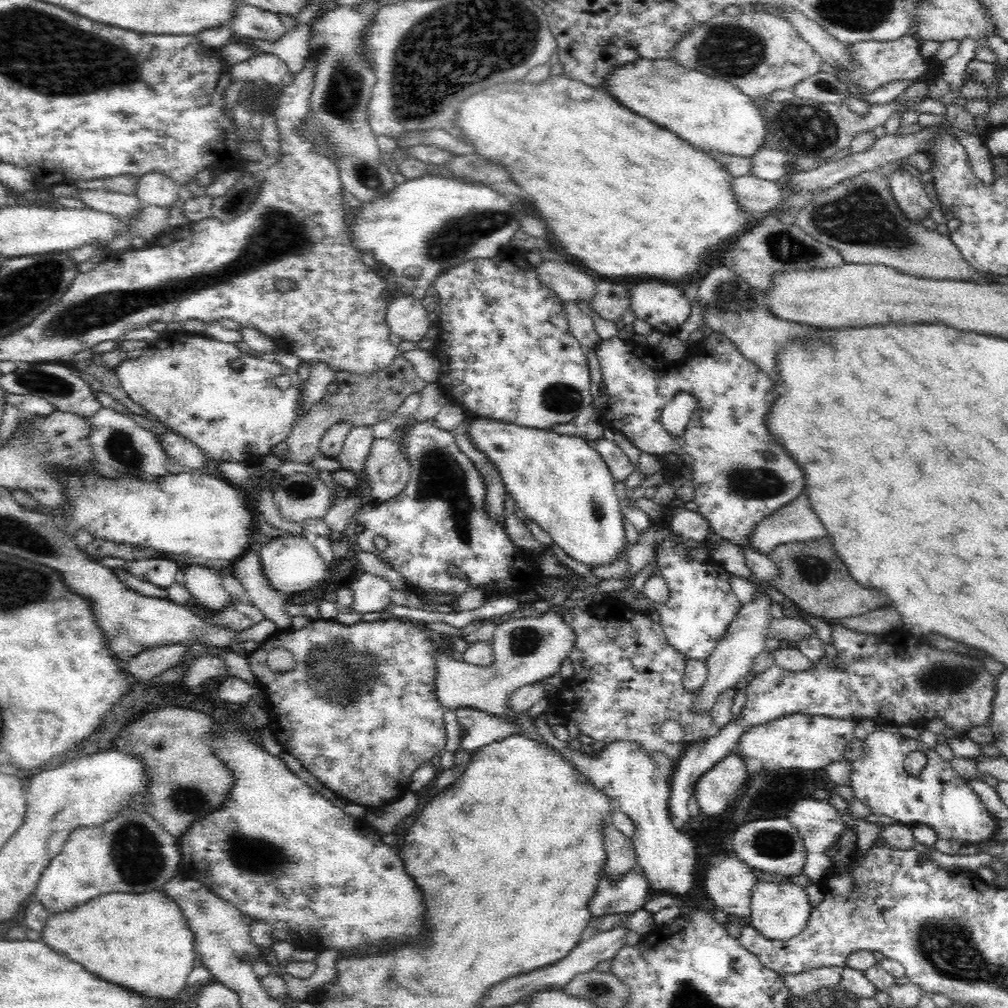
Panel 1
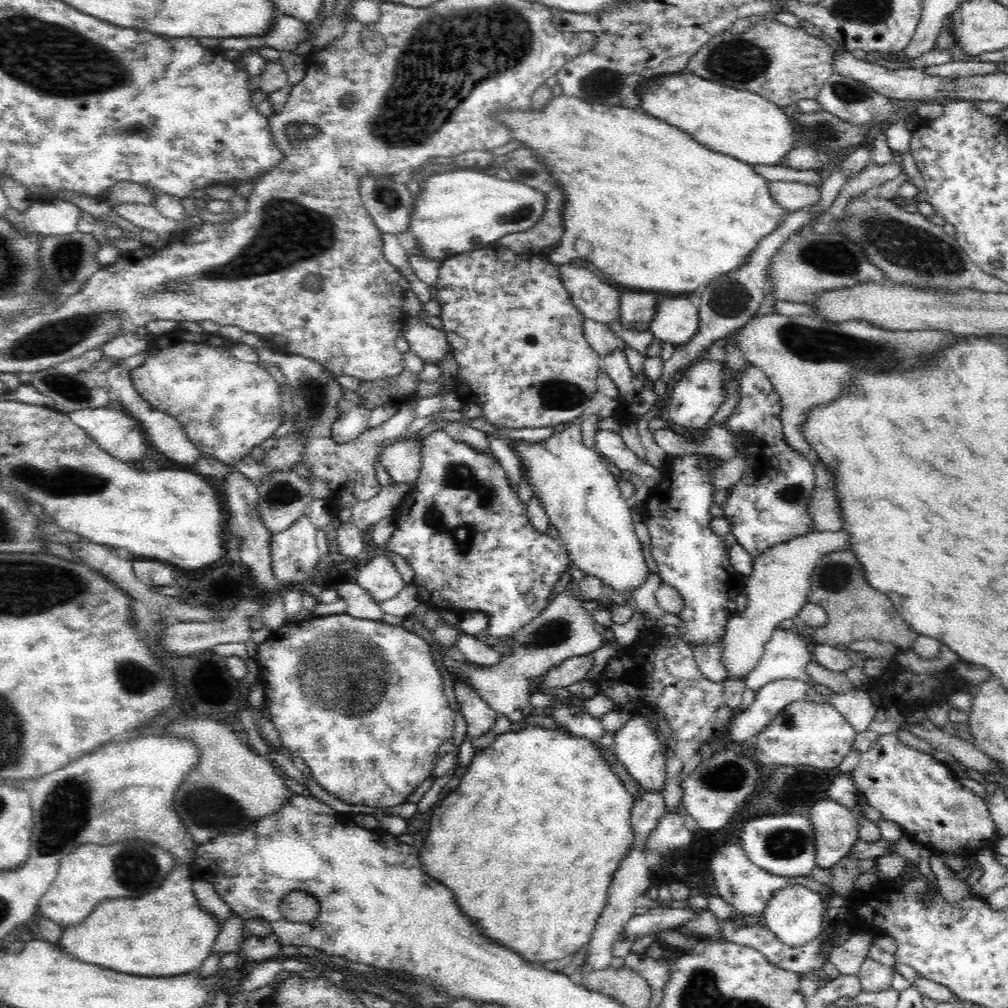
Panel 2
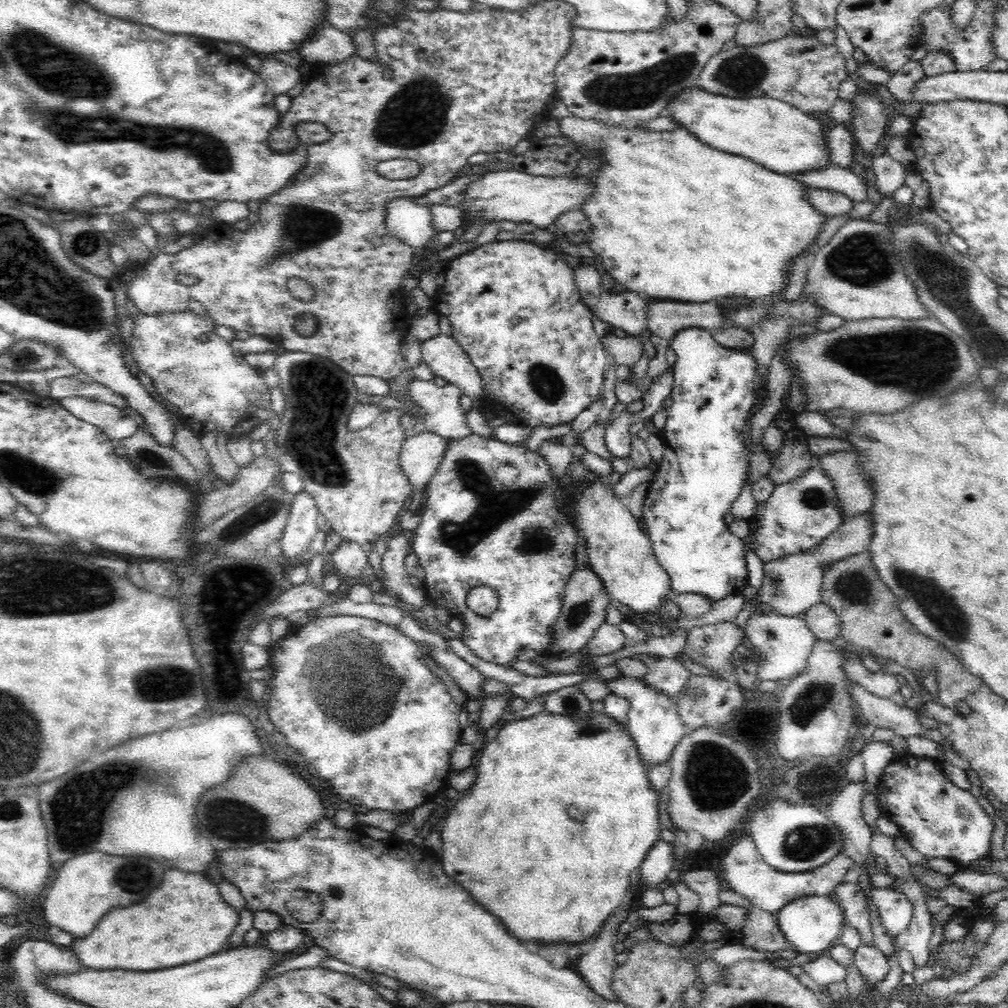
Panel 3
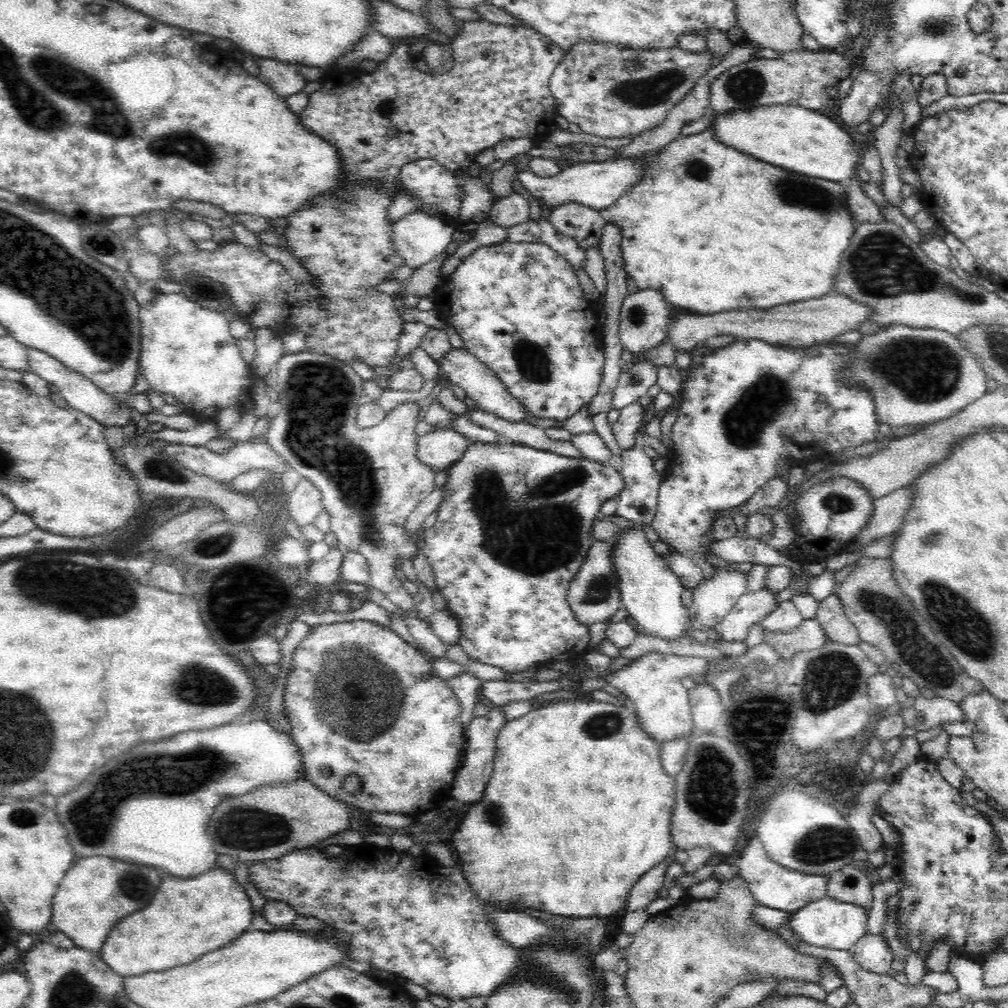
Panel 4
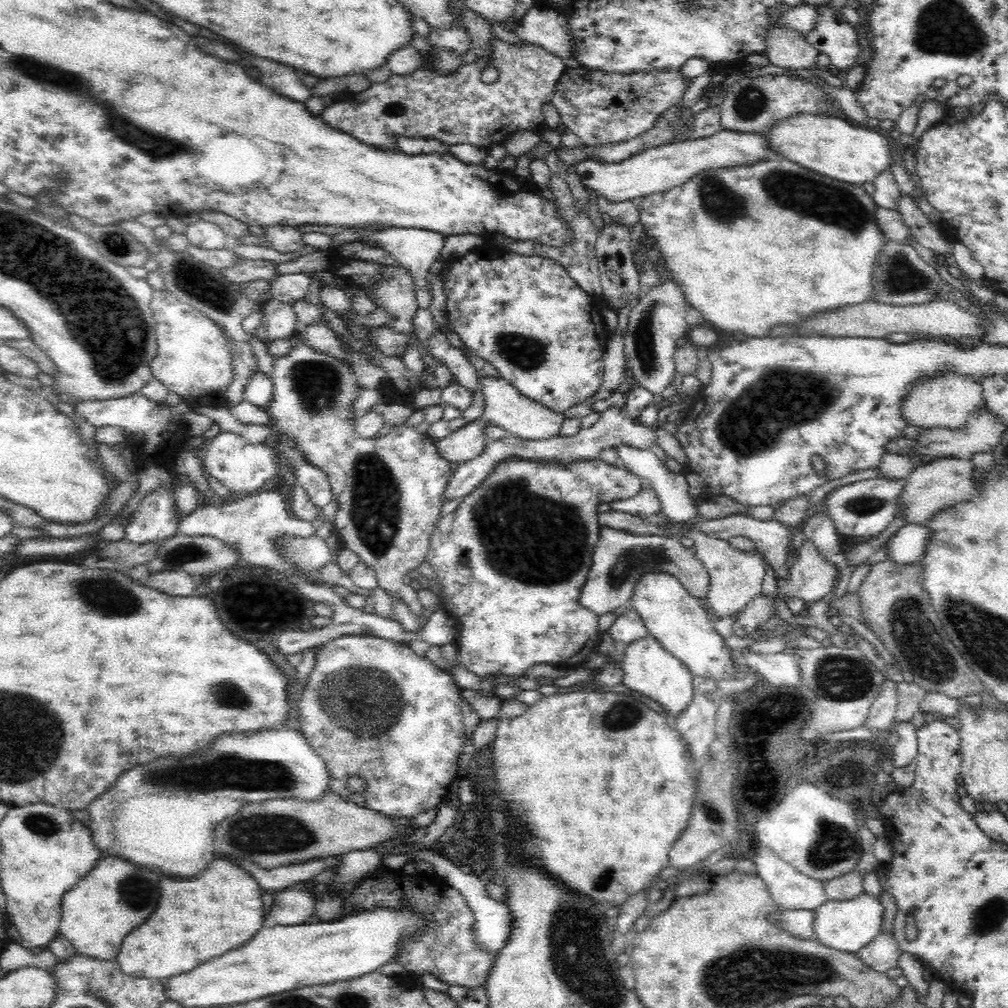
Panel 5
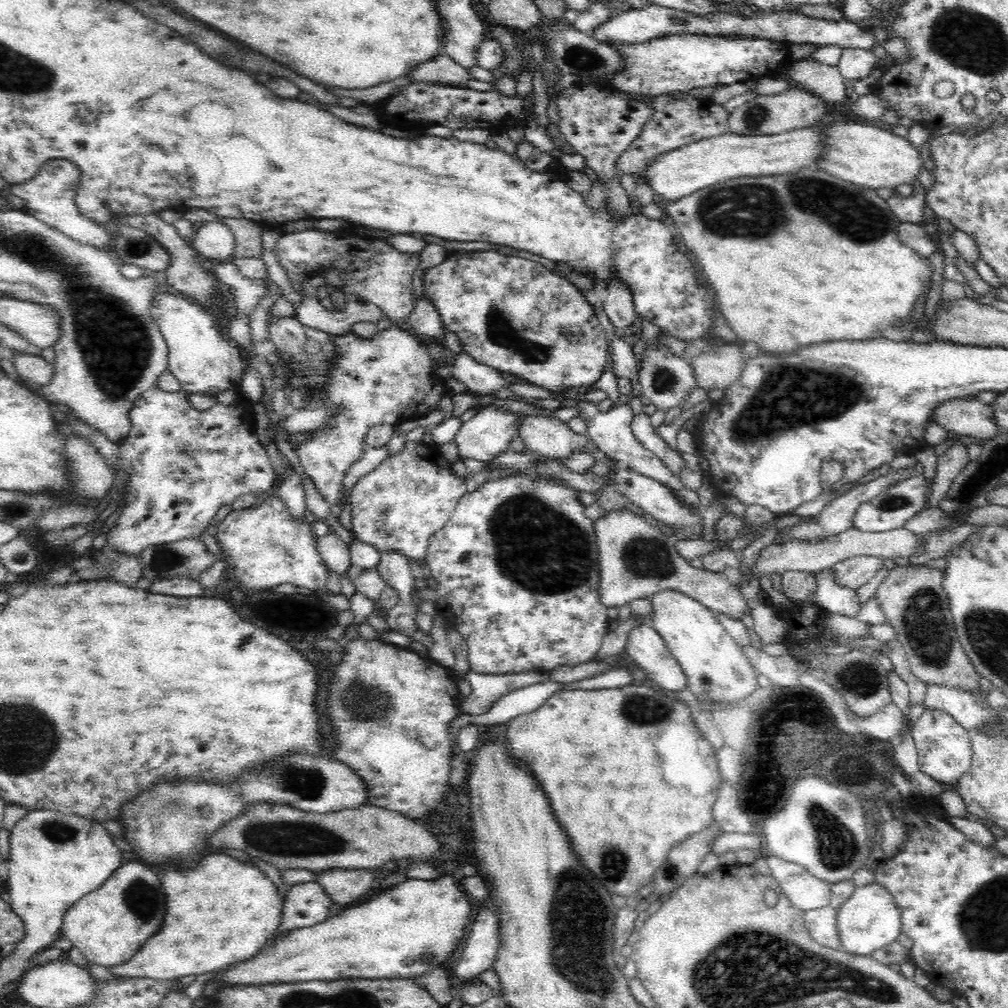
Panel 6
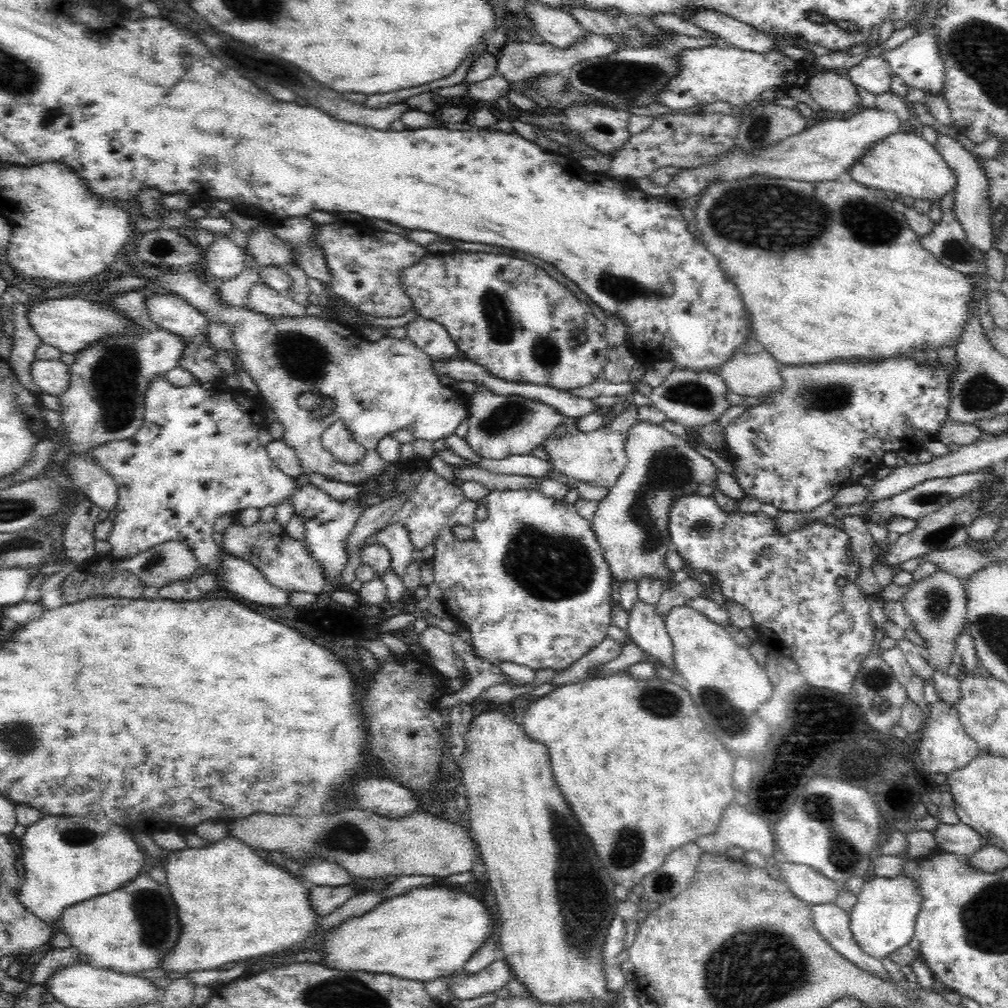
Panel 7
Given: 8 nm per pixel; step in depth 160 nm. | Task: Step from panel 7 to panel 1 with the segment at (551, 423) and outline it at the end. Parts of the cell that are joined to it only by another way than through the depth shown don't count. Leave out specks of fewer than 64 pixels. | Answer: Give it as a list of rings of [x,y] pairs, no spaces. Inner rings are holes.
[[[374,438],[370,454],[366,458],[366,470],[363,477],[368,481],[368,499],[370,504],[379,505],[398,496],[406,488],[410,480],[410,463],[408,463],[408,459],[401,451],[401,445],[390,438]]]

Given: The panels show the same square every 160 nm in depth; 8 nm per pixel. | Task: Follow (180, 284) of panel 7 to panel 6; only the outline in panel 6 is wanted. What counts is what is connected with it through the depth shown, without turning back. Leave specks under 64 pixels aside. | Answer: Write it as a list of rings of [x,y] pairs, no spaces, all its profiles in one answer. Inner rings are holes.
[[[392,326],[384,331],[378,331],[372,338],[362,338],[348,332],[343,335],[330,335],[335,346],[333,359],[331,360],[330,378],[321,388],[321,399],[316,399],[306,408],[334,408],[331,410],[327,421],[315,431],[307,432],[309,437],[295,448],[295,452],[304,467],[306,474],[313,480],[318,492],[332,505],[338,503],[342,480],[348,474],[352,463],[360,460],[366,449],[364,438],[372,426],[378,424],[397,425],[414,416],[420,417],[432,414],[438,410],[444,410],[443,403],[446,395],[446,387],[435,375],[432,367],[432,357],[420,341],[410,335],[408,331]]]

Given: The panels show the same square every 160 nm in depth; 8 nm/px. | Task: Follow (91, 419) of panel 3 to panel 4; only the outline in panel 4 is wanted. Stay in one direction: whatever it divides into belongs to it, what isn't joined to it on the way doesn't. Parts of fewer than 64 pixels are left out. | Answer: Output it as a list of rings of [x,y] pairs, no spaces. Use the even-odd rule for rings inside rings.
[[[32,347],[27,348],[27,355],[28,368],[26,368],[26,372],[33,372],[44,379],[46,383],[51,384],[52,388],[66,400],[70,408],[88,414],[94,420],[102,423],[102,426],[112,425],[122,426],[123,428],[133,421],[132,417],[130,417],[130,409],[124,405],[118,406],[114,395],[102,392],[92,381],[78,375],[77,372],[64,366],[64,364],[56,360],[53,356]]]

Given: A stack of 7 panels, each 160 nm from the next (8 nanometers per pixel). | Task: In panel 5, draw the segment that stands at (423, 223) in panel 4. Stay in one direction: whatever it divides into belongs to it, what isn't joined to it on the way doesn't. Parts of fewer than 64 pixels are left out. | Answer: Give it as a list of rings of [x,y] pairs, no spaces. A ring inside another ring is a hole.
[[[387,228],[374,232],[358,232],[360,240],[369,240],[376,242],[380,249],[388,251],[390,255],[398,262],[400,268],[406,268],[413,277],[414,291],[418,307],[420,309],[429,310],[432,304],[432,290],[430,284],[430,268],[434,262],[441,256],[440,253],[444,247],[445,234],[432,232],[431,230],[422,230],[421,228]]]

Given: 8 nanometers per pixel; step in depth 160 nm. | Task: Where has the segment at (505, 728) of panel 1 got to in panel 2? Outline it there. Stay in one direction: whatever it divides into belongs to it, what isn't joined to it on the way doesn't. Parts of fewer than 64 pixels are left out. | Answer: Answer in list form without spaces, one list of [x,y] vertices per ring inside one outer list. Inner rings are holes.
[[[454,681],[453,689],[460,704],[460,712],[468,725],[468,738],[488,734],[496,722],[497,712],[480,699],[480,695],[464,681]]]

